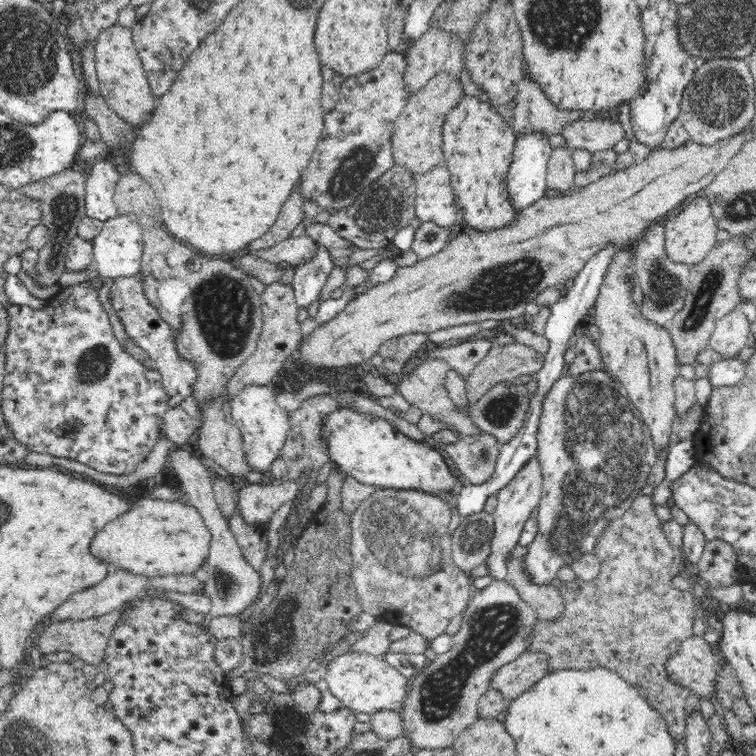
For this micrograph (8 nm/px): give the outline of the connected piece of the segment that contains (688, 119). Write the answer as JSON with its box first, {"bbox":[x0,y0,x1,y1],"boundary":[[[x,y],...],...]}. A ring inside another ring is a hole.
{"bbox":[679,59,755,145],"boundary":[[[712,59],[700,62],[684,89],[679,121],[696,144],[710,145],[750,127],[755,110],[753,74],[745,59]]]}

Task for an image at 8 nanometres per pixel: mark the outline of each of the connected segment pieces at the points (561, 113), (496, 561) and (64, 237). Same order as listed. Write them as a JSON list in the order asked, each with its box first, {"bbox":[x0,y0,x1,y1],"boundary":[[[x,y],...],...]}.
[{"bbox":[511,75,620,138],"boundary":[[[525,75],[517,84],[517,94],[514,98],[516,106],[513,108],[514,117],[511,121],[511,125],[514,129],[516,138],[532,133],[542,133],[542,135],[560,133],[563,131],[563,128],[568,126],[571,122],[586,118],[598,117],[598,119],[605,118],[610,119],[610,121],[620,122],[616,108],[614,108],[614,110],[604,111],[599,114],[593,114],[588,110],[580,108],[564,109],[562,107],[558,107],[544,94],[544,91],[542,91],[534,80],[530,81],[530,79],[525,78],[526,76],[527,75]]]},{"bbox":[486,454,543,580],"boundary":[[[534,454],[516,473],[516,476],[495,494],[498,500],[498,506],[492,515],[495,529],[491,540],[491,553],[486,562],[486,567],[490,568],[489,574],[492,578],[505,580],[507,575],[505,556],[508,556],[508,552],[518,544],[518,538],[520,538],[520,532],[522,532],[525,522],[530,519],[532,510],[539,506],[542,489],[543,474],[537,454]]]},{"bbox":[18,168,86,286],"boundary":[[[69,168],[40,182],[28,182],[18,188],[27,197],[38,199],[41,202],[43,212],[41,223],[48,229],[45,247],[39,252],[35,266],[37,272],[35,280],[40,286],[52,286],[58,283],[58,278],[64,272],[67,248],[77,236],[79,222],[86,218],[86,209],[84,208],[86,181],[85,172],[76,172],[76,170]]]}]

